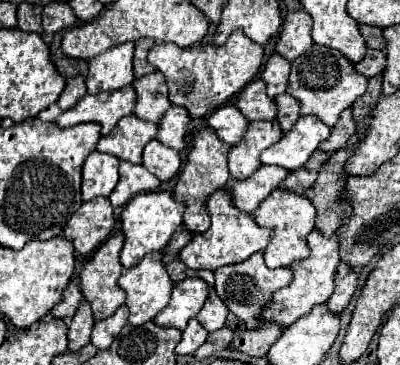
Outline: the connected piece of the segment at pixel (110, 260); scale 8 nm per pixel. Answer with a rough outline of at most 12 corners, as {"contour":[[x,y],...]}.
{"contour":[[112,234],[80,272],[80,290],[104,320],[124,304],[118,288],[122,234]]}

